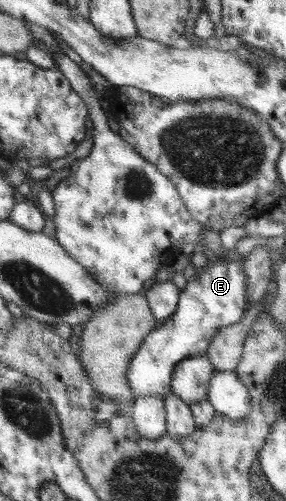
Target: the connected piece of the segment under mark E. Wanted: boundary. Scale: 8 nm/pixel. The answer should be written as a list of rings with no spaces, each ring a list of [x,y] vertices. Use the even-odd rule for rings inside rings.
[[[214,258],[210,264],[187,280],[180,291],[176,311],[157,329],[145,337],[145,343],[135,353],[127,369],[131,392],[138,396],[170,394],[171,376],[175,366],[184,359],[205,355],[214,334],[219,329],[234,325],[245,315],[247,307],[247,274],[237,259]]]

